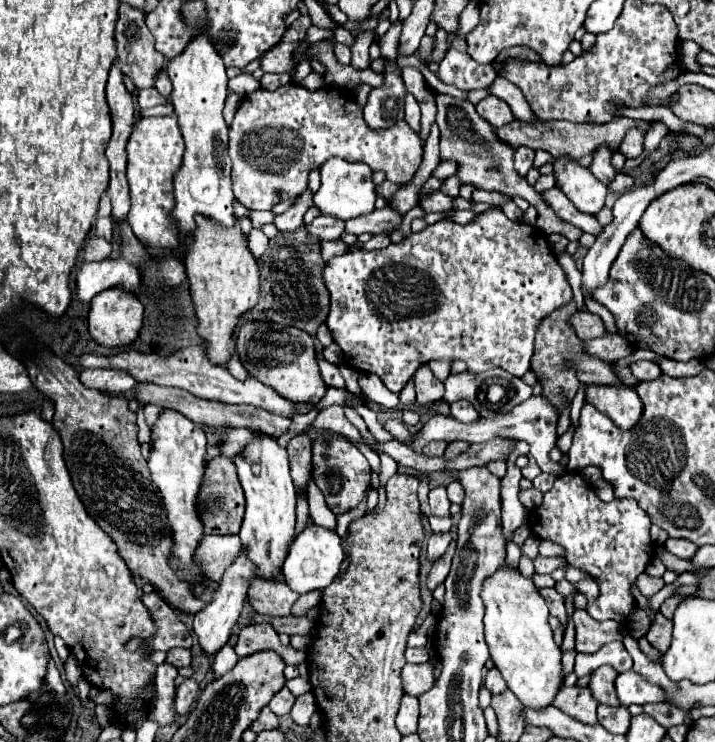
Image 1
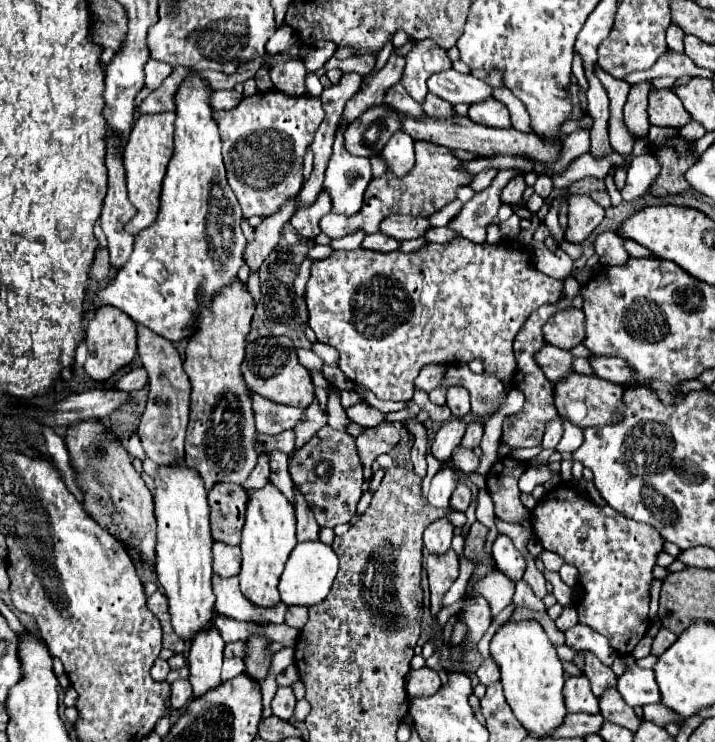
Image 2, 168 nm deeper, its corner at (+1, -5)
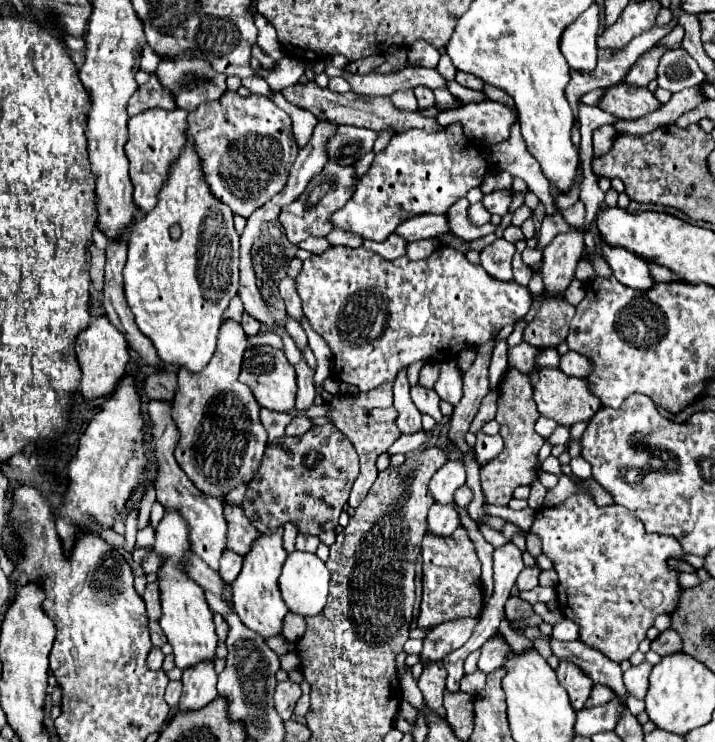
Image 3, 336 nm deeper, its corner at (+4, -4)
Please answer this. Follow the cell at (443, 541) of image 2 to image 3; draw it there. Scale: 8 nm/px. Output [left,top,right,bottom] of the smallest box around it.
[428,502,460,536]

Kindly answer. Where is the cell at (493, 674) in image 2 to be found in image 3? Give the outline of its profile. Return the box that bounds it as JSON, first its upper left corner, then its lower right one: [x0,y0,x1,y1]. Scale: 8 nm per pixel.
[478,634,512,674]

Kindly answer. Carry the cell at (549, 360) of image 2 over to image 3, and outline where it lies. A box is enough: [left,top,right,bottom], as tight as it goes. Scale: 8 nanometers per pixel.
[508,342,538,374]

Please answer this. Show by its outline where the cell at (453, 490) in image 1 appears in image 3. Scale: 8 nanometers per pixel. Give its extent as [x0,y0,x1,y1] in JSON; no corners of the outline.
[454,486,472,508]

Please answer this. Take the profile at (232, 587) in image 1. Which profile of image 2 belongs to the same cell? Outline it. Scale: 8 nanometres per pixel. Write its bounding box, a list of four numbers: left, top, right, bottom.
[189,623,225,697]

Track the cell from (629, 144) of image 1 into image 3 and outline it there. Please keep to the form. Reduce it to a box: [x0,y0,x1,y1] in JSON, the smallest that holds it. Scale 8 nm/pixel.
[626,46,668,86]

